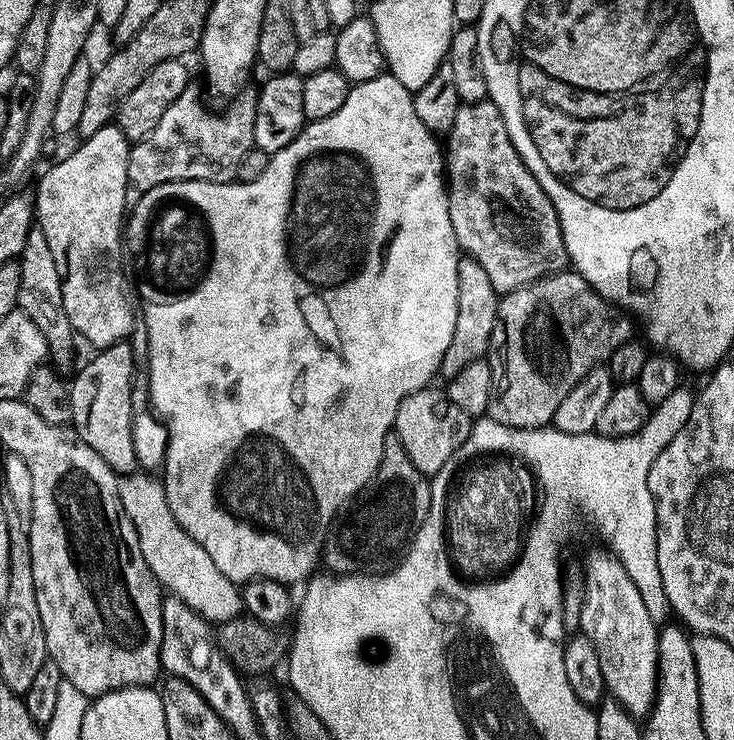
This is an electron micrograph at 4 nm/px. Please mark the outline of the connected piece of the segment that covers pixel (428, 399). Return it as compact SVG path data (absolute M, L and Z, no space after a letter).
M429 386L420 388L417 392L412 392L404 397L396 411L394 434L402 442L402 446L410 454L410 460L418 466L418 470L422 470L422 474L426 477L435 478L448 463L453 463L458 446L462 446L466 442L473 423L473 417L468 416L466 410L462 410L461 407L454 406L454 402L450 402L447 391L440 389L439 392L436 386Z

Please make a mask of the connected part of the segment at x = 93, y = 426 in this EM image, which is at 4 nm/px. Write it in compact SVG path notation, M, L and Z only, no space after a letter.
M128 342L112 344L101 348L96 357L70 380L72 394L71 427L110 466L117 474L132 474L138 465L134 454L134 438L132 437L132 377L137 375L138 361L132 353L132 345Z

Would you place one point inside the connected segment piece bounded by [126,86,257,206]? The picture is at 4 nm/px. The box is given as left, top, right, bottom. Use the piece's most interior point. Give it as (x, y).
(189, 143)

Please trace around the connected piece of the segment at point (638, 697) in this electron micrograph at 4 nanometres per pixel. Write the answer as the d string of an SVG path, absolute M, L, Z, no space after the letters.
M600 548L594 549L584 564L584 605L580 608L579 631L588 636L594 650L598 650L598 666L602 666L605 689L629 714L644 718L656 700L658 624L650 610L646 610L646 602L642 602L634 578L626 574L626 566L611 552Z

